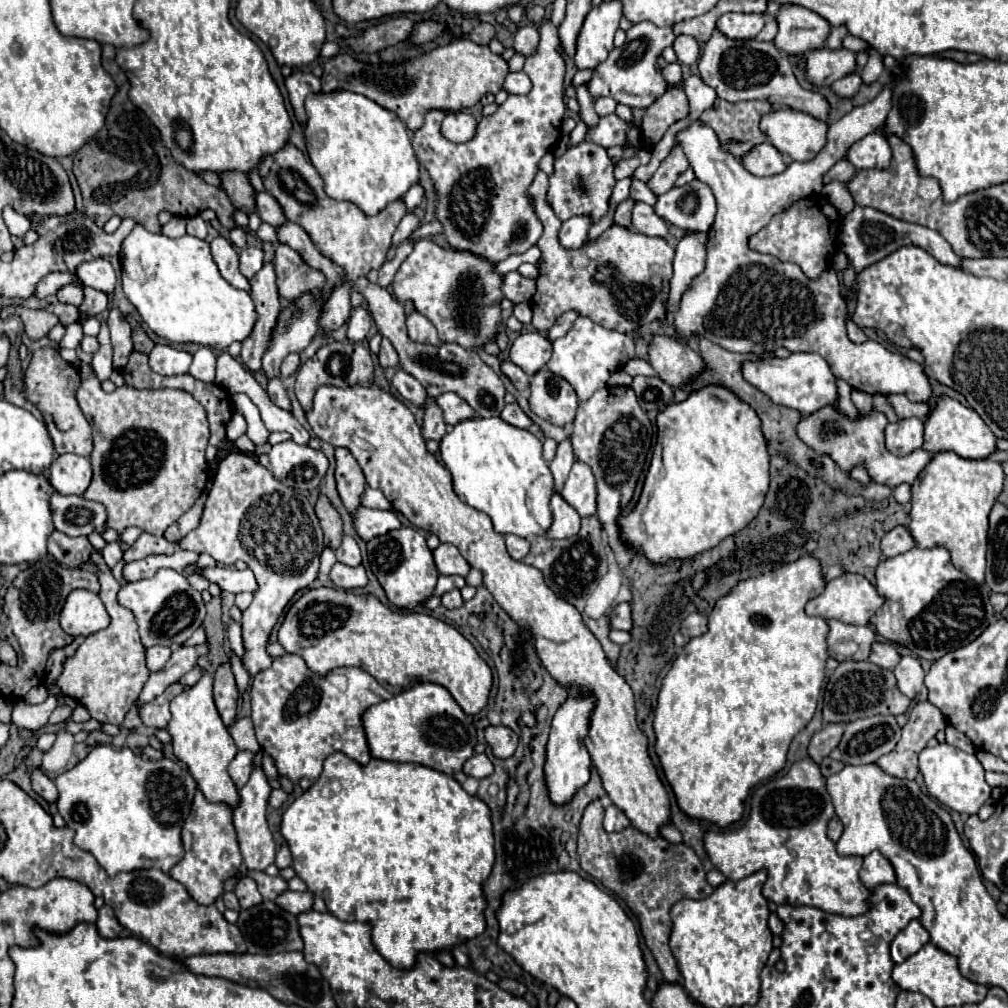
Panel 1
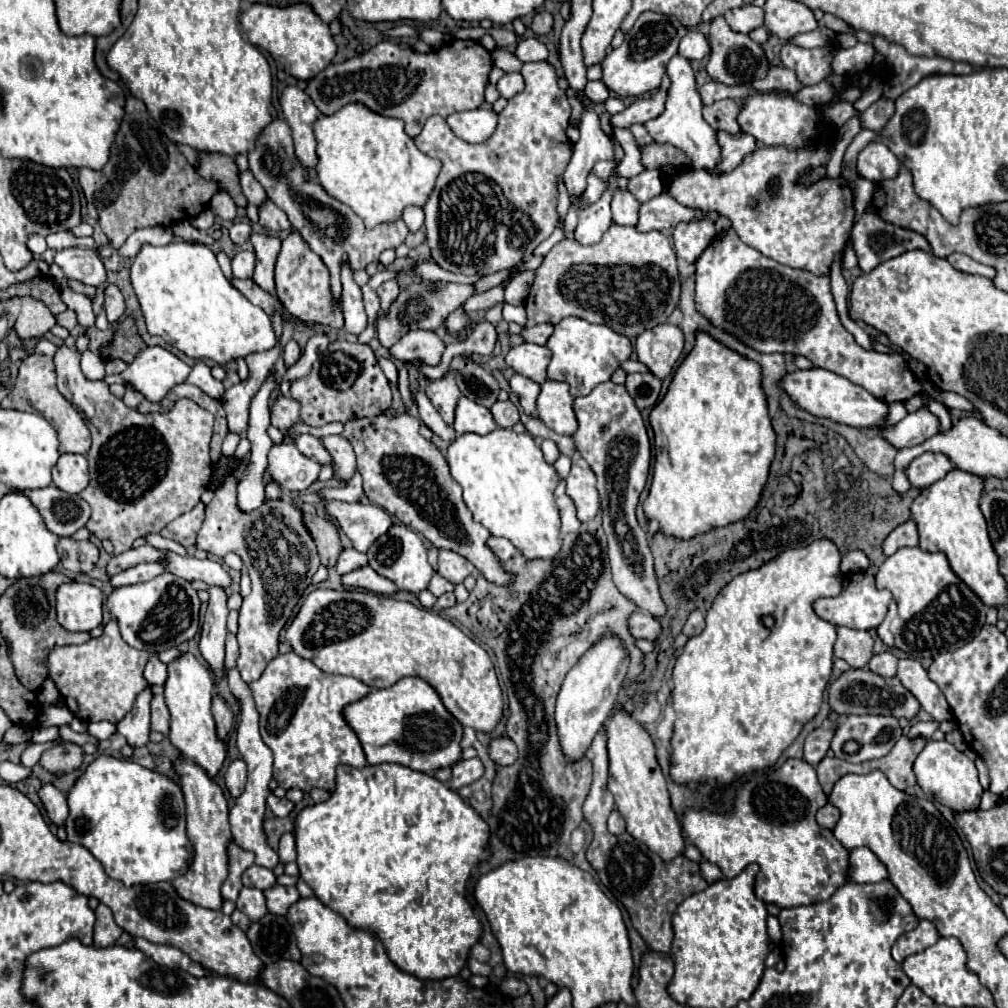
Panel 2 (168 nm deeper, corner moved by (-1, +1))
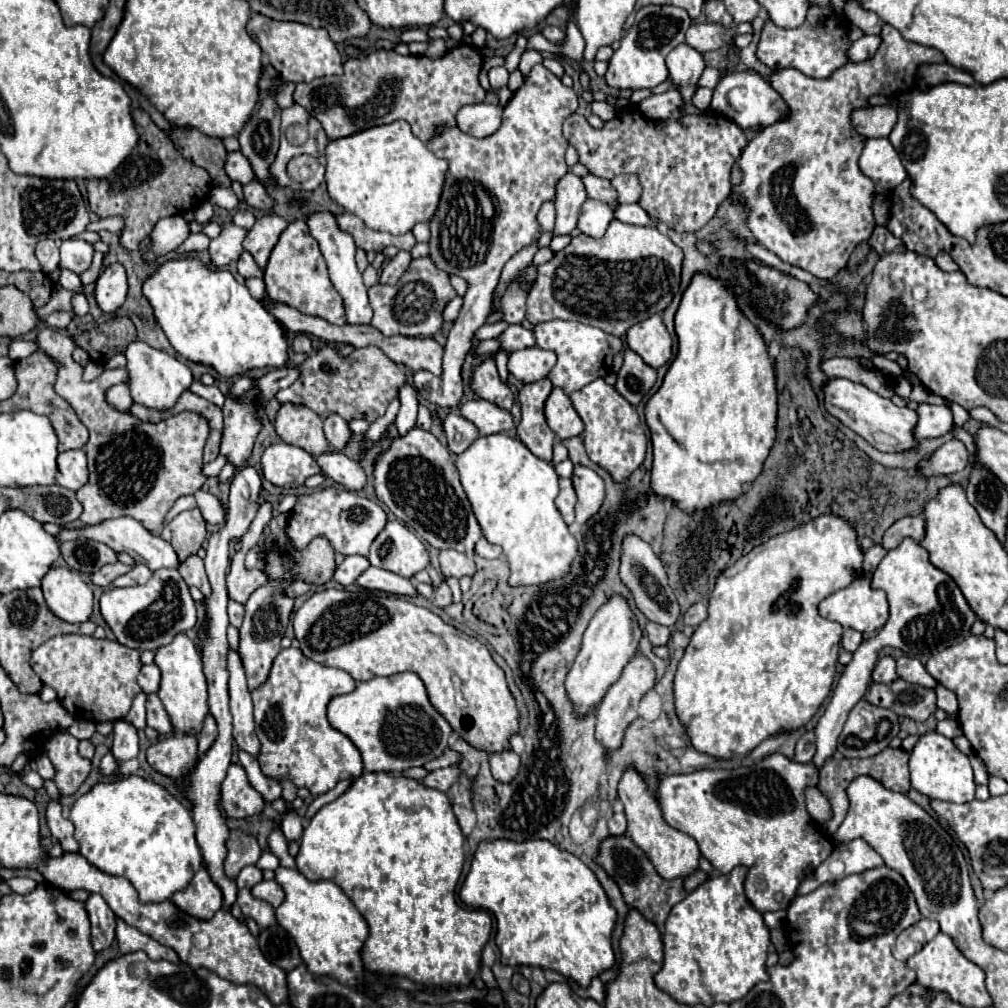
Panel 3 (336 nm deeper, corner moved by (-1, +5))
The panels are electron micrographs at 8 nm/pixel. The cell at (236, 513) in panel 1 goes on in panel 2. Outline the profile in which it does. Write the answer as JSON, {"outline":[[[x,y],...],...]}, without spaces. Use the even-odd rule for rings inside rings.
{"outline":[[[229,476],[223,486],[215,490],[215,496],[205,510],[205,522],[197,533],[195,548],[215,556],[237,552],[249,568],[253,588],[239,610],[237,632],[241,648],[237,670],[241,672],[243,682],[249,684],[257,680],[265,666],[279,654],[279,632],[289,622],[303,590],[311,584],[311,576],[319,568],[319,556],[297,506],[283,500],[267,500],[259,510],[245,514],[235,504],[235,486],[237,480]]]}

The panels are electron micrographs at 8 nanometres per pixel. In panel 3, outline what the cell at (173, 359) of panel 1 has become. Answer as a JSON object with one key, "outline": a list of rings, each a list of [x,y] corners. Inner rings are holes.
{"outline":[[[139,340],[131,342],[131,346],[127,346],[125,356],[127,356],[127,374],[129,374],[127,386],[131,390],[133,400],[139,402],[141,406],[167,410],[177,402],[179,394],[183,390],[187,390],[191,380],[193,380],[191,370],[181,360],[177,360],[175,356],[169,356],[163,350],[151,348],[145,342],[139,342]]]}

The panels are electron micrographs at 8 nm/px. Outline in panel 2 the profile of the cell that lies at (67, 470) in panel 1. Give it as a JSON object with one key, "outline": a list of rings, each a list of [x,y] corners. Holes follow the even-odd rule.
{"outline":[[[81,454],[59,456],[53,468],[53,484],[69,494],[79,494],[89,484],[87,460]]]}

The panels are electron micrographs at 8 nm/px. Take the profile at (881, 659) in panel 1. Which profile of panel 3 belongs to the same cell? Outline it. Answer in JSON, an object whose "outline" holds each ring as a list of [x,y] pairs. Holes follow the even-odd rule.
{"outline":[[[883,656],[875,668],[873,668],[873,682],[881,682],[881,684],[889,684],[897,678],[897,672],[895,672],[895,658],[891,656]]]}

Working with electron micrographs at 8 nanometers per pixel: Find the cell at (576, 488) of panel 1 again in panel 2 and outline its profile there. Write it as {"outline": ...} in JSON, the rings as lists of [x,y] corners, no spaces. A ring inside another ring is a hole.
{"outline":[[[573,464],[567,478],[567,494],[577,504],[577,516],[581,522],[591,522],[599,512],[599,494],[595,488],[595,474],[589,466]]]}

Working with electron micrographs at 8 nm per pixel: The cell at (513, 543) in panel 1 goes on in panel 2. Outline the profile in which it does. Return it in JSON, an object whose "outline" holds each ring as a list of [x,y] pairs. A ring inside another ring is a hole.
{"outline":[[[491,536],[489,540],[487,540],[487,546],[489,546],[489,550],[501,560],[501,562],[505,562],[505,560],[509,560],[517,550],[513,548],[513,544],[509,542],[509,540],[505,540],[505,538],[495,538],[495,536]]]}

